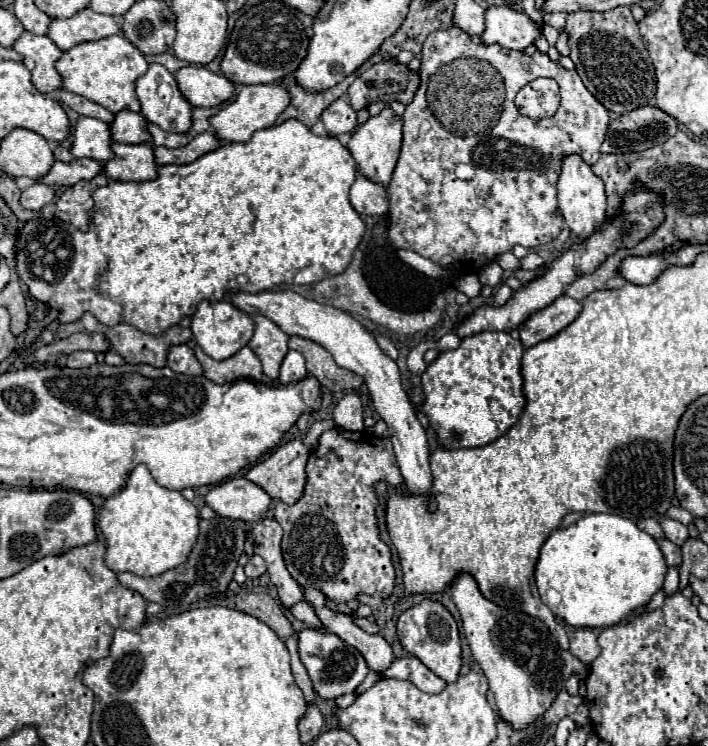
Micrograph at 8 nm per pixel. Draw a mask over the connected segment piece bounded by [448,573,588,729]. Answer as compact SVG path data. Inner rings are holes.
M458 573L448 585L448 593L460 611L472 655L494 691L496 711L516 729L538 719L554 703L570 673L576 671L580 677L586 677L588 665L576 659L570 651L564 651L540 619L520 611L502 609L488 601L470 573Z

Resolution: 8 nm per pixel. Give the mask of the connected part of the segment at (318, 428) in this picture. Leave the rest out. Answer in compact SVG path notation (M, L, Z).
M316 421L316 423L306 431L306 435L302 437L302 443L304 443L310 451L314 451L314 449L316 449L316 443L318 443L318 439L320 439L320 435L322 435L324 431L332 429L332 427L336 427L334 421Z

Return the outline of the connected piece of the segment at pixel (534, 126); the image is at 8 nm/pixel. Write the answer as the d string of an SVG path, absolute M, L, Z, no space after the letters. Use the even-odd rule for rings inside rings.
M456 25L446 29L446 31L434 31L428 35L428 39L422 45L422 53L420 53L420 87L412 99L412 103L406 105L406 111L402 115L404 119L404 143L402 143L402 151L400 151L400 159L398 165L392 173L392 179L388 183L388 197L390 197L390 229L388 229L388 237L390 243L394 245L394 249L410 249L434 263L440 263L444 267L452 267L456 275L468 275L468 273L478 273L484 265L492 263L496 259L496 255L512 251L514 245L522 245L526 249L530 247L538 247L544 243L550 243L552 239L558 237L560 229L562 229L562 215L558 209L558 199L556 199L556 179L560 175L560 163L564 159L564 155L580 155L588 165L594 165L600 159L600 145L606 137L606 129L608 129L608 111L606 107L584 87L582 79L578 77L578 73L574 69L564 69L560 63L554 63L546 53L532 53L526 55L524 51L512 51L512 49L504 49L500 45L476 45L470 41L470 37L460 31ZM500 75L504 81L504 91L506 91L506 101L504 101L504 109L500 113ZM538 77L550 77L560 85L560 107L556 111L554 117L550 119L530 119L520 115L520 111L514 105L514 97L516 93L530 81L538 79ZM466 163L474 169L474 179L470 181L462 181L456 177L456 165Z

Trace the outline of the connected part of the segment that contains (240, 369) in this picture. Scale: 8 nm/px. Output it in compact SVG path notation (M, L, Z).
M196 347L194 353L204 369L204 375L218 385L232 383L236 379L262 381L260 359L254 355L254 351L250 347L242 347L236 355L224 359L224 361L216 361L216 359L208 357L200 347Z

